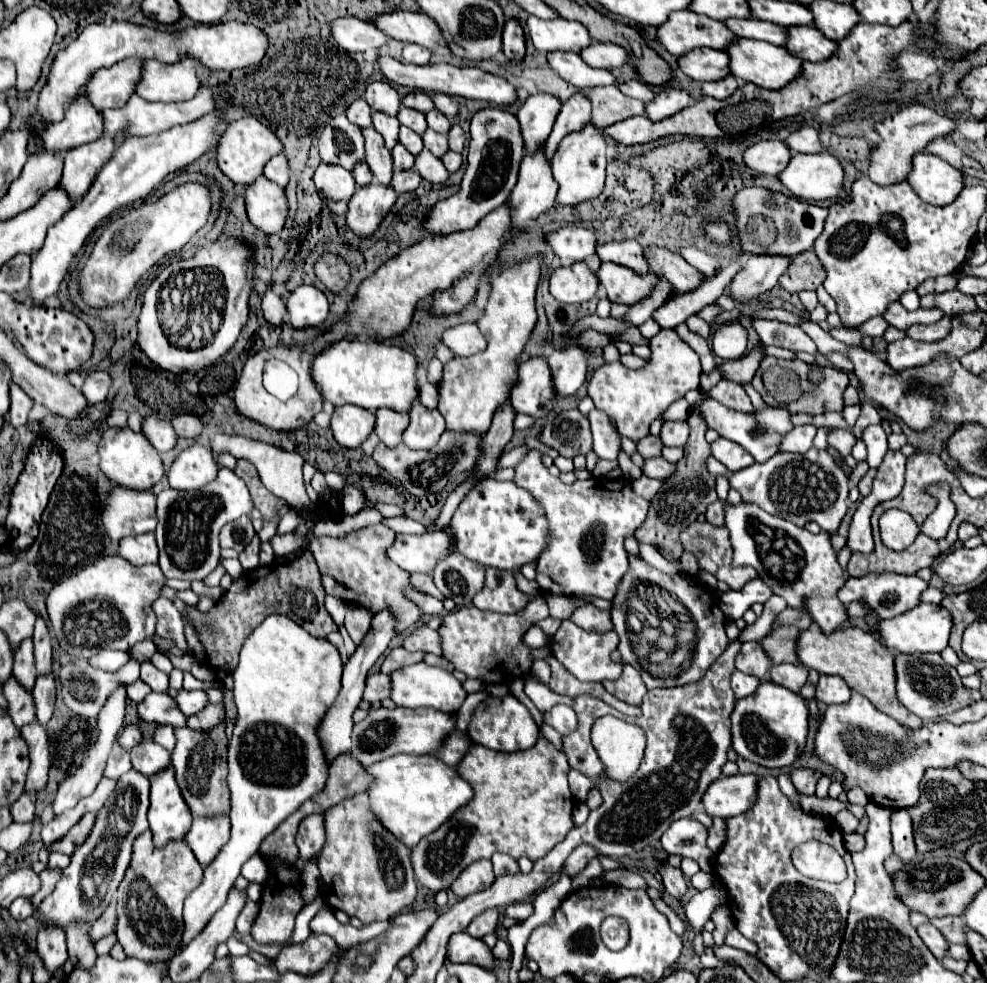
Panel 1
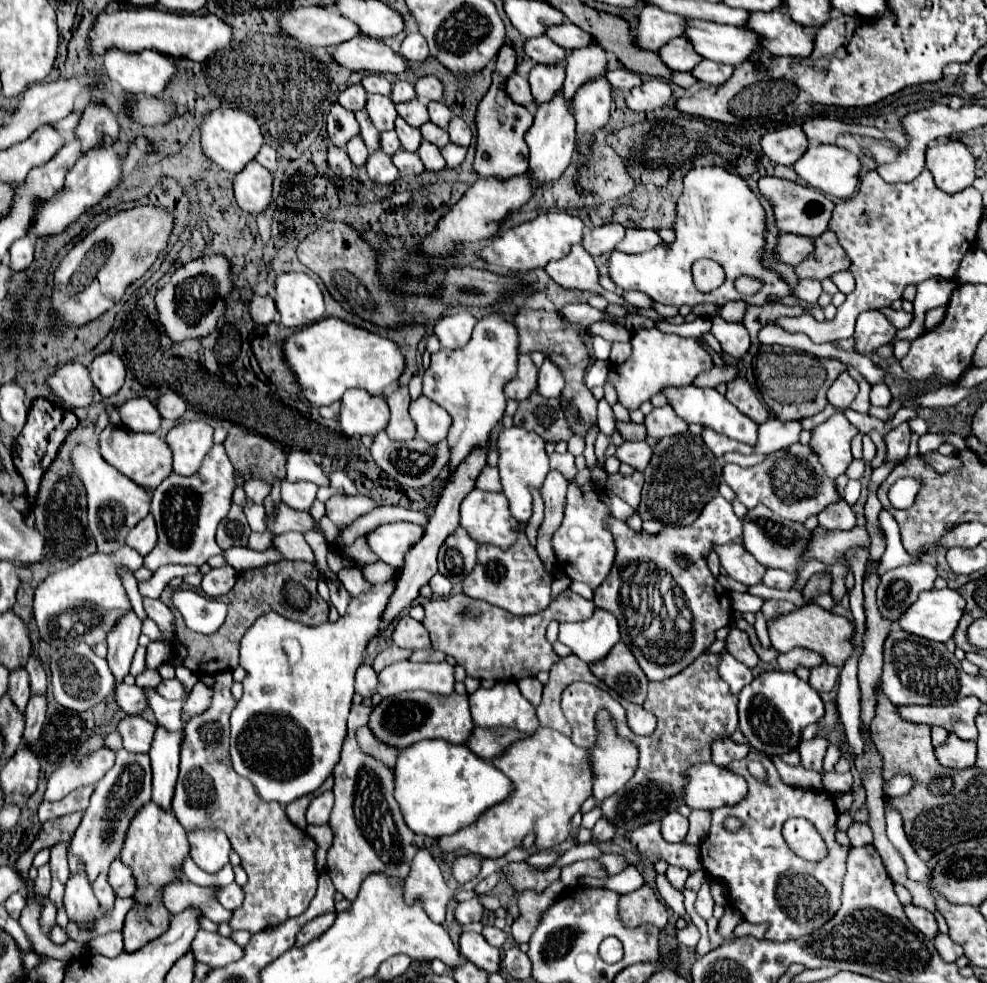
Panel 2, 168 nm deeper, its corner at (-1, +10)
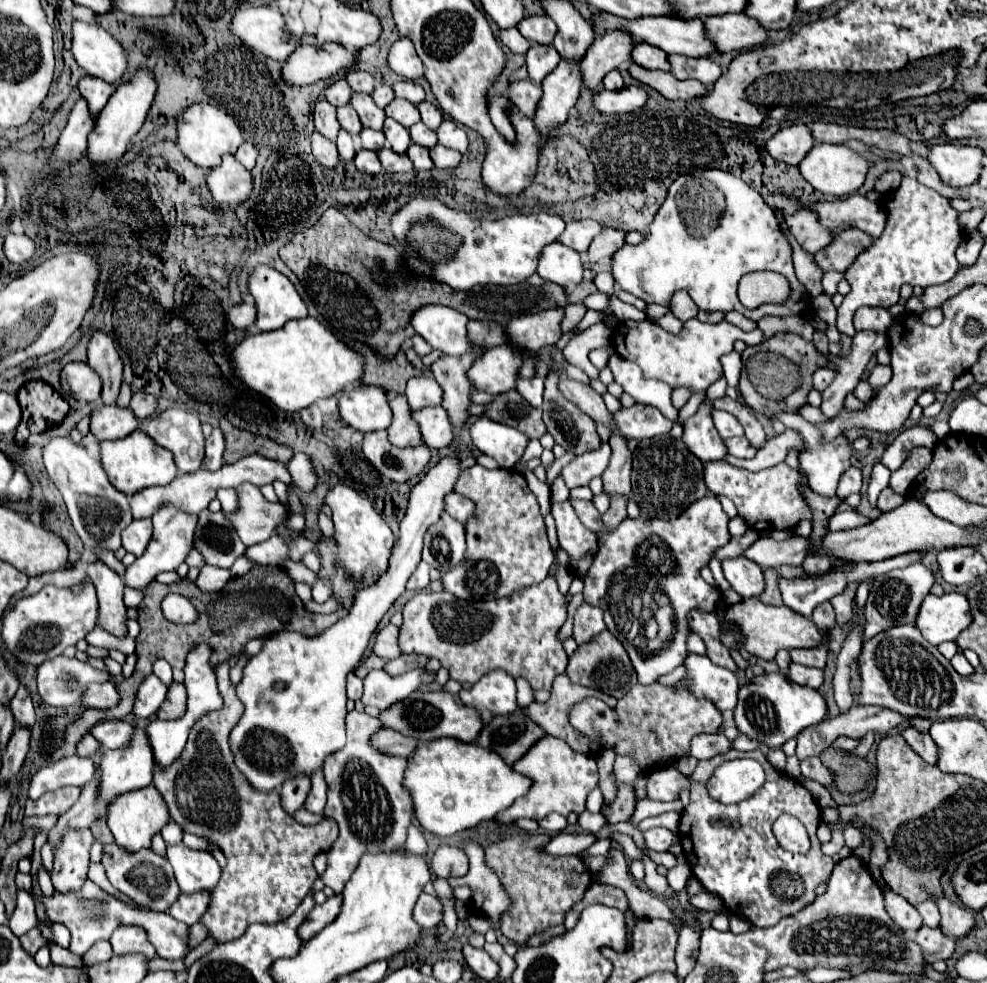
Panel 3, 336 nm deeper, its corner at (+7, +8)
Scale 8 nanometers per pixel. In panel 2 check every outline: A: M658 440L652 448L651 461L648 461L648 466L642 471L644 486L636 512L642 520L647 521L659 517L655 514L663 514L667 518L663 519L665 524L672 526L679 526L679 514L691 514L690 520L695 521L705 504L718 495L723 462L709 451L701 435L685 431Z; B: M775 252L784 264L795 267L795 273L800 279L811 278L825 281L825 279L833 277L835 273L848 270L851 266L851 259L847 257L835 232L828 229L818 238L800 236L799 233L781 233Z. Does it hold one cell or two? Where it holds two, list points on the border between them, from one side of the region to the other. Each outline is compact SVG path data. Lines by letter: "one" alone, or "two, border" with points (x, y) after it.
A: one
B: two, border (816, 238), (814, 240), (814, 249), (796, 267)

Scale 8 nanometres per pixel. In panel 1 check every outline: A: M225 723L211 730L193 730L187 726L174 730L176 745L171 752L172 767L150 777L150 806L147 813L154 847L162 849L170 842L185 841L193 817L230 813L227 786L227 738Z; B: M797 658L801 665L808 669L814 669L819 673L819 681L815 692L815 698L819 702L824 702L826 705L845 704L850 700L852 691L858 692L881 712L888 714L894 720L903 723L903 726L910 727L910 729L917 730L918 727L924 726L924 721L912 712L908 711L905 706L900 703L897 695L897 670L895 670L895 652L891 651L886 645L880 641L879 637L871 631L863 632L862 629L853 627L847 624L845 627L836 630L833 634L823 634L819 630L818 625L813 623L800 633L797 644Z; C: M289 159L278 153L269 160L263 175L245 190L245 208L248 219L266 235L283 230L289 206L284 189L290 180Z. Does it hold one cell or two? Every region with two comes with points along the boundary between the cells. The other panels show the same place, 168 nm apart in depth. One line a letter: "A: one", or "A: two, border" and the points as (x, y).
A: two, border (172, 766), (176, 783), (192, 817)
B: two, border (819, 675), (839, 675), (851, 691)
C: two, border (262, 175), (273, 182), (283, 189)

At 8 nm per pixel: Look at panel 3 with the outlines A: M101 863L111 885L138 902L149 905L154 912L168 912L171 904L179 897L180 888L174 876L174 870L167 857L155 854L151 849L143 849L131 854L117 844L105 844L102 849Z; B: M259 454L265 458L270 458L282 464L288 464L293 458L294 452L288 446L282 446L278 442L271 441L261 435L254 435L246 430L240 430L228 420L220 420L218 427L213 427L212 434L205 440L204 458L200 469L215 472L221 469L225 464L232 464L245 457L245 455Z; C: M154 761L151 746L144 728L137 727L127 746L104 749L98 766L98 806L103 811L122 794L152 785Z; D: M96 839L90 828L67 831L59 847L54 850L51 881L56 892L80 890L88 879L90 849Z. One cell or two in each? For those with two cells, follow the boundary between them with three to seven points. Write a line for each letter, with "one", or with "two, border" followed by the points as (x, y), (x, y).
A: one
B: two, border (219, 426), (225, 442), (223, 450), (223, 461), (225, 463)
C: one
D: one

